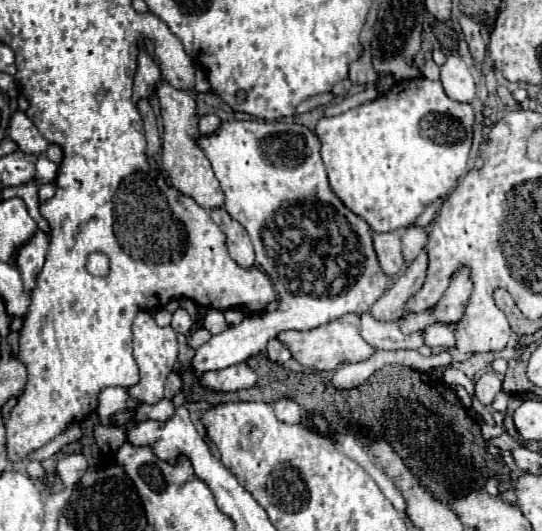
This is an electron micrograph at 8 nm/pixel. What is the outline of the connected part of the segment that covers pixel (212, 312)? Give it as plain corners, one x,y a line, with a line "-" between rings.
209,308
207,314
203,316
203,328
209,330
211,334
219,334
219,332
223,332
223,330
227,328
227,322
225,322
223,312
221,312
221,310

